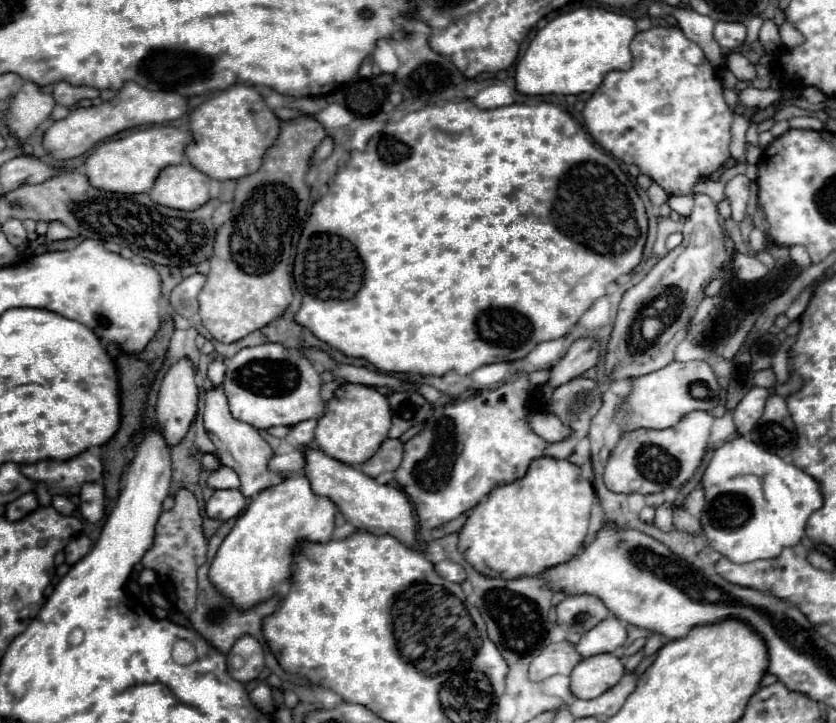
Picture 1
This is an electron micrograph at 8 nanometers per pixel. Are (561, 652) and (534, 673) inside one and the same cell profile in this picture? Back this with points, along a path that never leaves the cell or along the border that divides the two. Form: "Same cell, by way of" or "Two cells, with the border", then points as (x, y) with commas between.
Same cell, by way of (546, 662)

